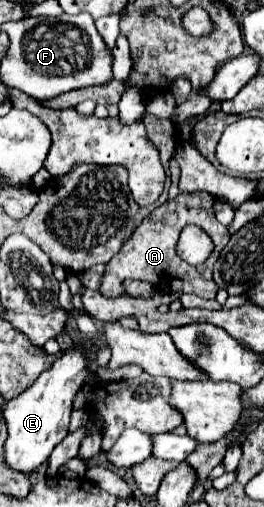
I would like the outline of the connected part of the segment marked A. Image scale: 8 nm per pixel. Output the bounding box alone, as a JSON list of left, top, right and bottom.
[101,192,229,298]

